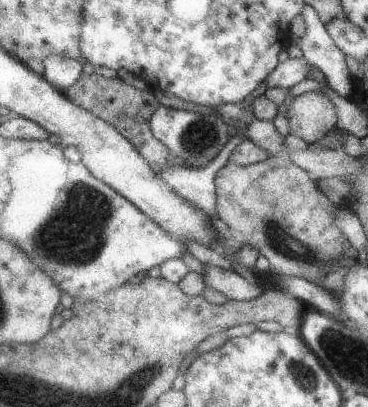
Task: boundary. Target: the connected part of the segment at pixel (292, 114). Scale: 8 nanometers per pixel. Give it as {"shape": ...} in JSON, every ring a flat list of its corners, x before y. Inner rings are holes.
{"shape":[[321,91,296,96,287,107,291,133,310,145,337,128,338,116,335,105]]}

